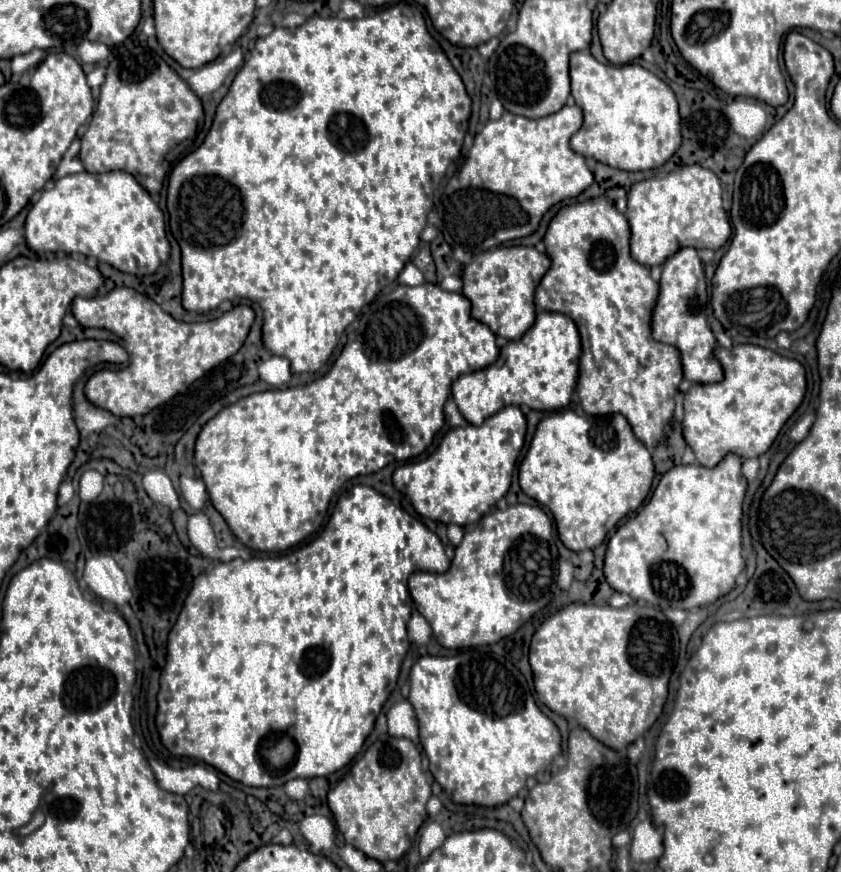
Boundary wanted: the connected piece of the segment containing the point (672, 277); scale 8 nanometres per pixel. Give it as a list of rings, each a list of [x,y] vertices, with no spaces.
[[[681,248],[661,266],[659,296],[651,314],[651,334],[655,340],[671,344],[681,354],[683,376],[691,382],[721,382],[723,368],[713,356],[715,336],[707,324],[707,282],[703,264],[695,248]]]

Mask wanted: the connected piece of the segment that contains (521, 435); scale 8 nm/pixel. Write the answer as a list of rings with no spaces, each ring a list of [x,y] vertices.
[[[519,406],[501,408],[481,426],[451,428],[441,438],[437,450],[425,460],[399,466],[393,472],[393,486],[399,492],[403,490],[425,518],[459,526],[473,524],[507,494],[517,456],[525,442],[525,430],[527,422]]]

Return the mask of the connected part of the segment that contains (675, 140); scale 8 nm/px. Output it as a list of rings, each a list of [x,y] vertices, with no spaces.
[[[587,50],[569,56],[571,95],[583,110],[583,126],[571,136],[571,148],[619,170],[663,166],[681,146],[681,118],[673,90],[639,64],[601,64]]]

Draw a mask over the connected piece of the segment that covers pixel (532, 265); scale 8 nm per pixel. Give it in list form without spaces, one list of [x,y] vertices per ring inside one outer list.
[[[499,246],[489,252],[479,252],[469,264],[463,266],[463,296],[471,302],[471,316],[491,328],[493,334],[507,340],[519,340],[533,324],[535,316],[535,288],[541,282],[543,274],[549,270],[551,262],[545,254],[537,252],[533,246]]]

